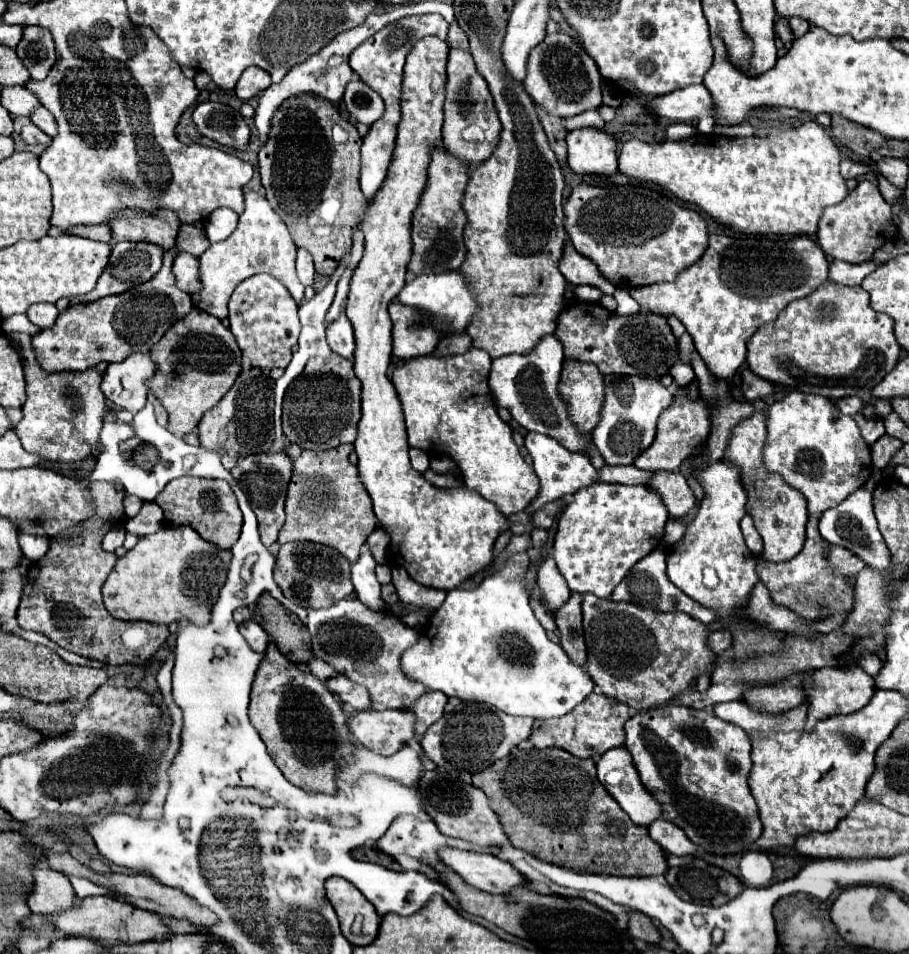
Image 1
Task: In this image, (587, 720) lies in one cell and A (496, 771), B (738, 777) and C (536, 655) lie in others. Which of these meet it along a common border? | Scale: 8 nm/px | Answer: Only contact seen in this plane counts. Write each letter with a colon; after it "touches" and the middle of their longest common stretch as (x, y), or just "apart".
A: touches (563, 749)
B: touches (624, 729)
C: touches (568, 712)

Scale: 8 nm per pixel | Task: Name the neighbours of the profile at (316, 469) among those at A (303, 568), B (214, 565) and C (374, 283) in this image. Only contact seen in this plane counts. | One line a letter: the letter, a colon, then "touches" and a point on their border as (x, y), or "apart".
A: touches (319, 543)
B: apart
C: touches (368, 495)

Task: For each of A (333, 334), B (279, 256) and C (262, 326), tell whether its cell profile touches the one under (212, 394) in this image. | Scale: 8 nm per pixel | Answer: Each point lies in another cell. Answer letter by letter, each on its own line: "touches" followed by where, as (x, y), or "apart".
A: apart
B: touches (209, 313)
C: touches (235, 339)

